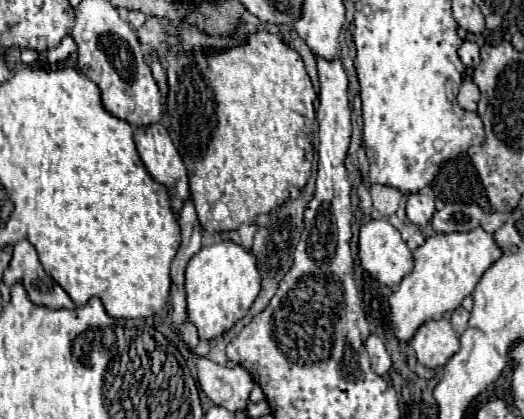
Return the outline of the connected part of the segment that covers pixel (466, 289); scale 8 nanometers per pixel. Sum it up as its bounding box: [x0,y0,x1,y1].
[390,227,502,341]

